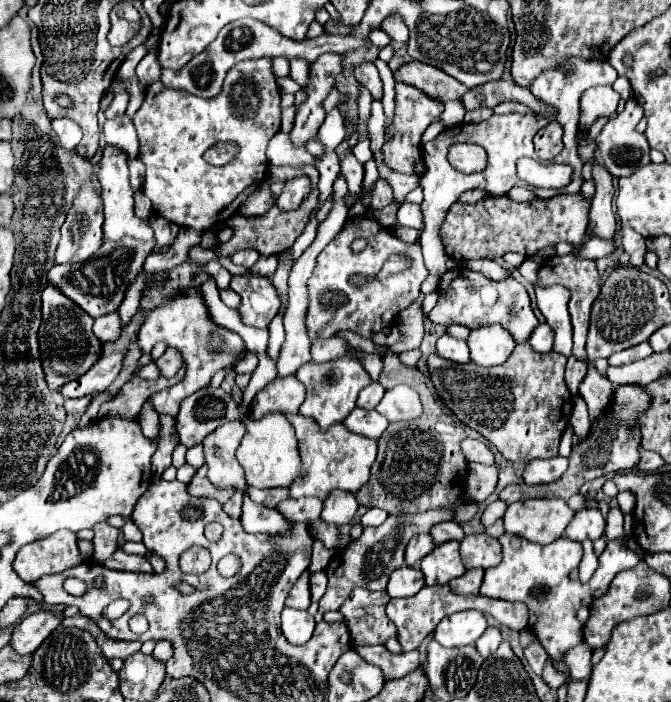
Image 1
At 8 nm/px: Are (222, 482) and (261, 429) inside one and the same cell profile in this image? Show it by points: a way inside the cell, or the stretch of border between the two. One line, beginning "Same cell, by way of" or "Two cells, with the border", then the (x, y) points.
Two cells, with the border (241, 422), (246, 424), (246, 434), (237, 448), (236, 457), (241, 468), (243, 468), (247, 486)

